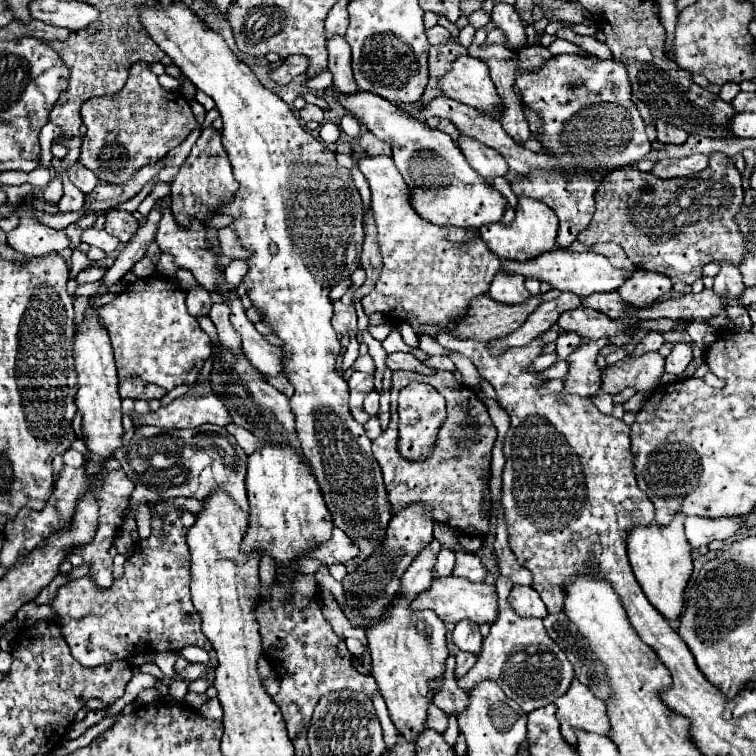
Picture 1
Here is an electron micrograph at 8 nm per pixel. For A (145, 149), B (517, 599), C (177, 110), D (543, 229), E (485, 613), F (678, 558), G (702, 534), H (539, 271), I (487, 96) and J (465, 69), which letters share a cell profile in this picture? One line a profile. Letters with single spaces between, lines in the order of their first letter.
A C
B
D
E
F
G
H
I J

